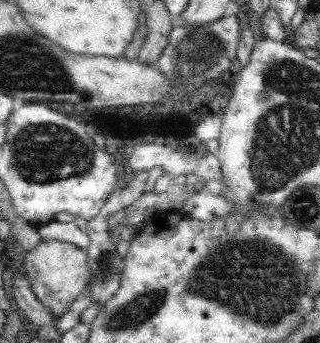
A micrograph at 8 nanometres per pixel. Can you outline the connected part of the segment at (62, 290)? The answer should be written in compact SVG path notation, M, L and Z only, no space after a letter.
M68 242L41 243L23 255L22 265L26 270L27 279L30 281L31 290L49 313L61 316L67 312L75 299L86 288L90 277L87 262L87 253L79 251L75 244Z

